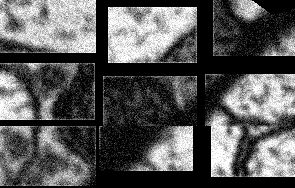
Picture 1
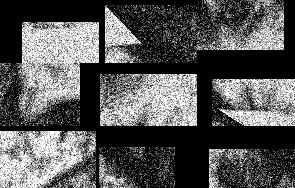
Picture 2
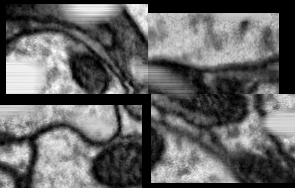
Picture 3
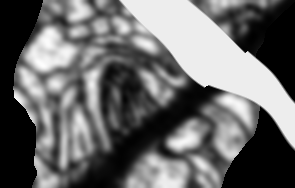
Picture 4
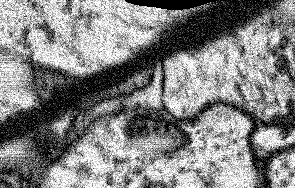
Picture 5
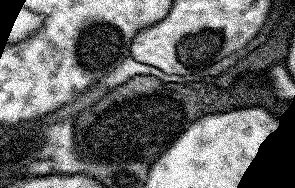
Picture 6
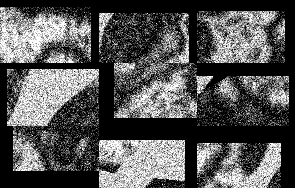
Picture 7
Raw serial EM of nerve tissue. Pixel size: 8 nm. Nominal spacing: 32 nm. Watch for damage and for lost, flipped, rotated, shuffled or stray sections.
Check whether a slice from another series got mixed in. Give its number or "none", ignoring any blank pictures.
4

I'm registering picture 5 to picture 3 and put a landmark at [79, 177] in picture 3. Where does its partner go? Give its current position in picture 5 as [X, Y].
[200, 147]

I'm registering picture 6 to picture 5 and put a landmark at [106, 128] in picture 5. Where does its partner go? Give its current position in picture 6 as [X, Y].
[73, 90]

